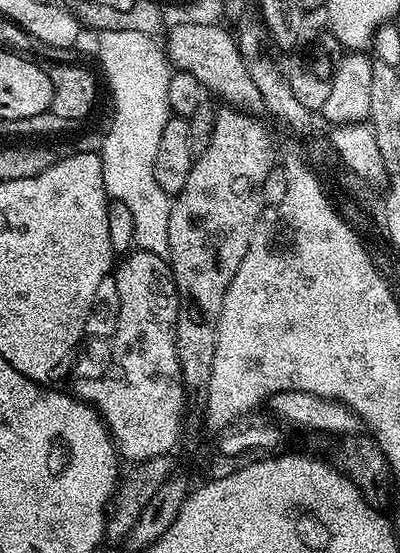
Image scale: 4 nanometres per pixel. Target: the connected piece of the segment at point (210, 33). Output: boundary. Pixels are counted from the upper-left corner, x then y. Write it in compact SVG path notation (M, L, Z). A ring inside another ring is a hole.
M184 21L169 33L168 43L166 41L164 45L166 55L175 70L194 75L207 92L212 94L213 91L225 100L225 104L253 115L259 114L266 107L261 92L250 77L247 61L236 45L235 36L223 27L221 24L204 25Z

